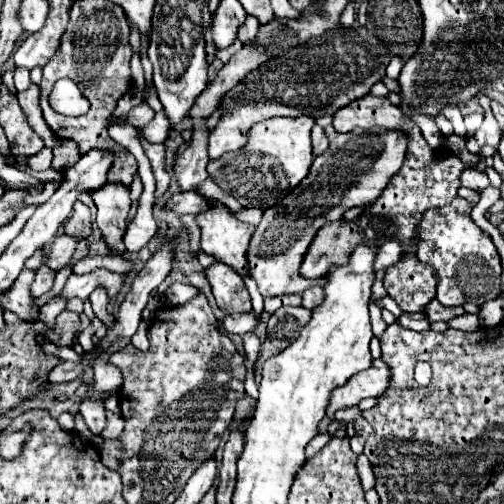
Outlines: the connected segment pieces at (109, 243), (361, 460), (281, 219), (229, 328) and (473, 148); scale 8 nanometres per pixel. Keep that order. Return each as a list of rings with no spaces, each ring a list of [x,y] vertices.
[[[106,185],[92,195],[98,215],[96,223],[102,231],[104,243],[110,255],[126,253],[124,247],[124,231],[128,225],[128,211],[130,211],[130,191],[122,189],[122,185]]]
[[[364,455],[358,457],[358,473],[360,473],[360,479],[362,479],[362,487],[364,487],[366,491],[368,491],[368,489],[374,489],[374,485],[376,485],[376,475],[374,475],[374,471],[372,471],[370,461],[368,461]]]
[[[346,133],[346,135],[340,135],[338,143],[334,147],[328,147],[324,155],[316,157],[302,185],[298,185],[298,189],[292,189],[276,207],[268,207],[264,211],[260,225],[254,231],[254,237],[248,249],[248,263],[250,263],[250,275],[258,283],[260,293],[268,297],[268,295],[304,293],[306,289],[314,286],[323,287],[326,283],[323,278],[308,280],[300,277],[298,273],[314,235],[326,223],[340,221],[342,219],[340,211],[346,211],[348,207],[362,207],[376,201],[382,189],[388,185],[390,177],[394,177],[394,173],[398,173],[398,169],[402,167],[404,155],[406,155],[406,139],[374,139],[372,135],[362,135],[354,139],[354,133]]]
[[[254,311],[250,313],[240,313],[240,315],[224,315],[222,327],[226,333],[236,333],[244,335],[246,331],[254,329],[258,325],[258,319],[254,319]]]
[[[480,95],[478,100],[485,110],[483,124],[466,143],[467,150],[474,154],[478,154],[485,145],[498,146],[502,136],[490,107],[491,100],[484,95]]]

